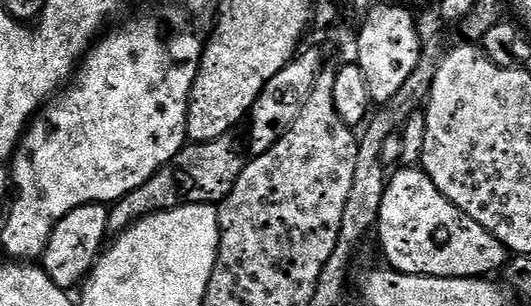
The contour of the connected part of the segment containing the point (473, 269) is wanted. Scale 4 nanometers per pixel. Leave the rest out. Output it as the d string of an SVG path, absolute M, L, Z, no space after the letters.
M404 166L391 171L387 179L381 210L378 212L374 237L380 241L380 250L391 269L403 274L425 274L435 278L482 278L503 271L510 261L510 251L490 231L482 228L478 220L470 220L462 208L458 208L438 188L423 168Z

